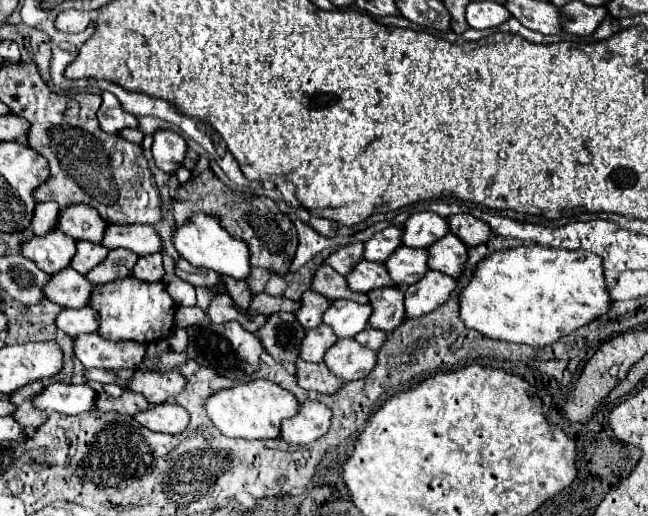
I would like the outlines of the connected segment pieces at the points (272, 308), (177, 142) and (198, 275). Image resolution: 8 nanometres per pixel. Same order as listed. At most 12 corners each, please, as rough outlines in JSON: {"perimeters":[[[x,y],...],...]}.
{"perimeters":[[[254,294],[250,314],[296,312],[302,304],[284,296]],[[154,134],[156,166],[174,174],[186,158],[182,136]],[[178,260],[176,276],[200,288],[226,288],[216,272]]]}

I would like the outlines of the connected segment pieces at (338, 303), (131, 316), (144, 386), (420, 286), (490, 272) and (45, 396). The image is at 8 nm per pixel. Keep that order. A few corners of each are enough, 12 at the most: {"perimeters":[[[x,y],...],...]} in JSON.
{"perimeters":[[[334,300],[324,322],[338,338],[368,328],[370,304]],[[162,282],[96,286],[102,338],[164,340],[176,304]],[[136,370],[128,388],[164,404],[186,386],[180,372]],[[428,270],[404,290],[406,318],[438,310],[454,278]],[[494,252],[468,328],[538,348],[606,314],[594,252]],[[50,384],[34,406],[82,414],[96,406],[88,384]]]}

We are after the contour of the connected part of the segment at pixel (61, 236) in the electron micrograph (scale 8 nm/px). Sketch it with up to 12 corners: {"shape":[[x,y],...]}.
{"shape":[[58,228],[22,244],[46,274],[68,268],[76,240]]}

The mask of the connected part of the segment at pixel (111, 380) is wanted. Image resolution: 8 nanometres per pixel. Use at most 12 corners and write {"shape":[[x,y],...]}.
{"shape":[[88,370],[86,378],[100,384],[116,384],[118,376],[110,370]]}

